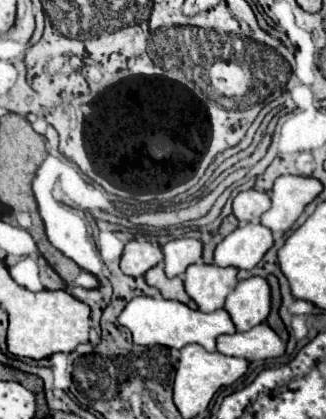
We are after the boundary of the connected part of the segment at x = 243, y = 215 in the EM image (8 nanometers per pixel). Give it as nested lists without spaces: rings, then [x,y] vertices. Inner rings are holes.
[[[245,190],[233,198],[233,214],[239,222],[255,222],[265,210],[271,208],[271,200],[265,192]]]

